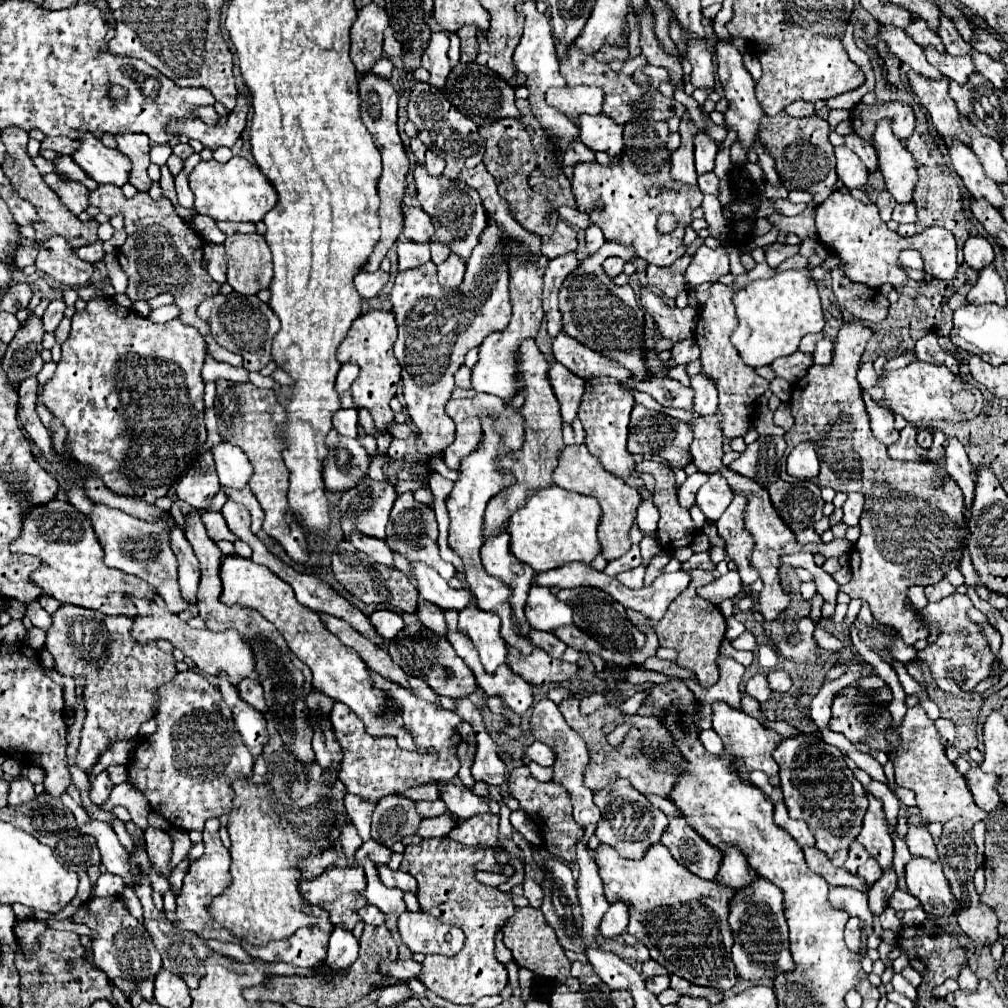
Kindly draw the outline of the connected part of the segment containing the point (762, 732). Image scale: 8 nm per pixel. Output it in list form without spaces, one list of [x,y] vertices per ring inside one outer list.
[[[713,703],[713,731],[721,737],[721,741],[725,745],[725,751],[743,759],[747,769],[759,769],[767,775],[777,775],[779,773],[779,765],[773,759],[773,751],[783,741],[783,737],[777,735],[771,729],[765,729],[757,719],[749,717],[743,711],[735,711],[725,703]]]

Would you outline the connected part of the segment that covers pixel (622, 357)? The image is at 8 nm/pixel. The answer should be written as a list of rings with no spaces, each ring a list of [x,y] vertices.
[[[607,241],[595,255],[587,257],[577,267],[577,271],[573,271],[573,275],[569,275],[569,279],[565,279],[565,283],[563,283],[561,291],[559,291],[559,309],[561,309],[563,321],[565,321],[563,331],[567,335],[571,335],[573,339],[577,339],[579,343],[585,343],[589,349],[593,349],[593,351],[597,351],[601,355],[607,355],[609,359],[625,365],[629,371],[633,371],[633,379],[649,379],[649,373],[647,373],[647,367],[645,367],[645,359],[641,357],[641,347],[643,347],[643,309],[639,307],[635,291],[631,289],[631,285],[617,287],[617,285],[613,285],[611,277],[607,277],[603,273],[603,261],[607,257],[613,257],[615,253],[619,253],[619,247],[625,247],[625,245]]]

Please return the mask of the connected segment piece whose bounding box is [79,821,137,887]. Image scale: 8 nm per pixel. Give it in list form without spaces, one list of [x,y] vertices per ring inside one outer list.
[[[89,821],[79,831],[81,833],[89,833],[89,835],[93,835],[97,839],[97,847],[101,851],[101,863],[107,867],[109,873],[123,877],[123,881],[125,881],[127,887],[137,885],[135,877],[131,875],[129,853],[119,843],[115,831],[107,823],[103,823],[103,821]]]

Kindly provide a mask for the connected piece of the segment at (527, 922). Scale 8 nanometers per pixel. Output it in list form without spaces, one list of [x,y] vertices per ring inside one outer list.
[[[531,907],[519,909],[513,915],[513,919],[509,919],[509,923],[503,927],[503,933],[505,933],[505,939],[503,939],[505,947],[513,953],[513,959],[519,967],[533,971],[539,977],[555,979],[555,981],[567,985],[571,991],[579,989],[579,981],[573,979],[573,975],[571,975],[571,961],[565,957],[563,947],[557,943],[555,931],[549,927],[549,923],[545,921],[545,917],[539,909],[531,909]]]

